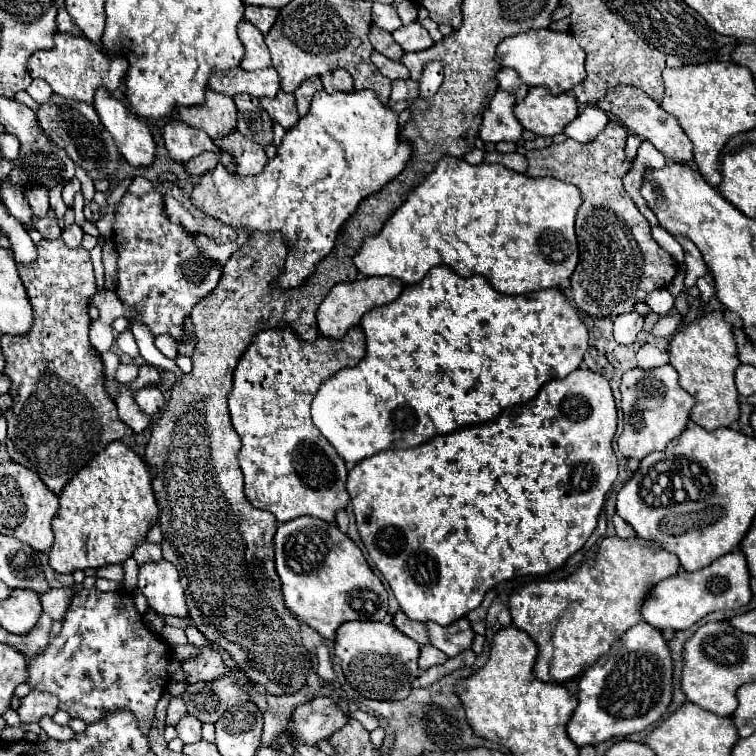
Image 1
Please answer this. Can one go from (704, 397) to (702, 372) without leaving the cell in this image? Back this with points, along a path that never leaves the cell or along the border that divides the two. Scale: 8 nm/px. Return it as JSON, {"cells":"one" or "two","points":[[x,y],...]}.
{"cells":"one","points":[[716,380]]}

